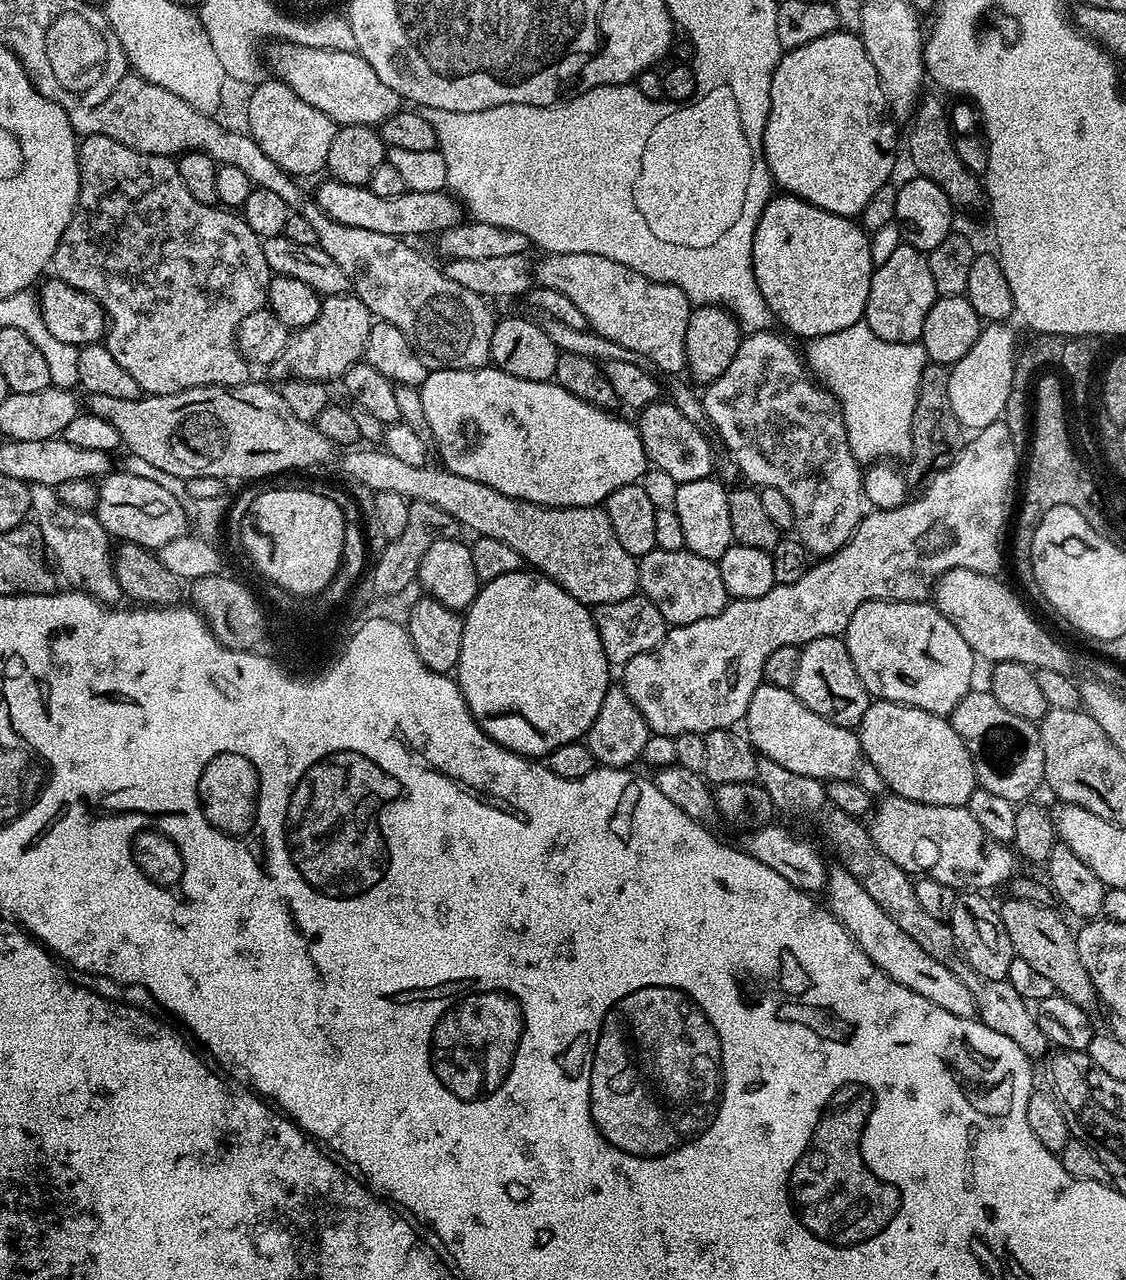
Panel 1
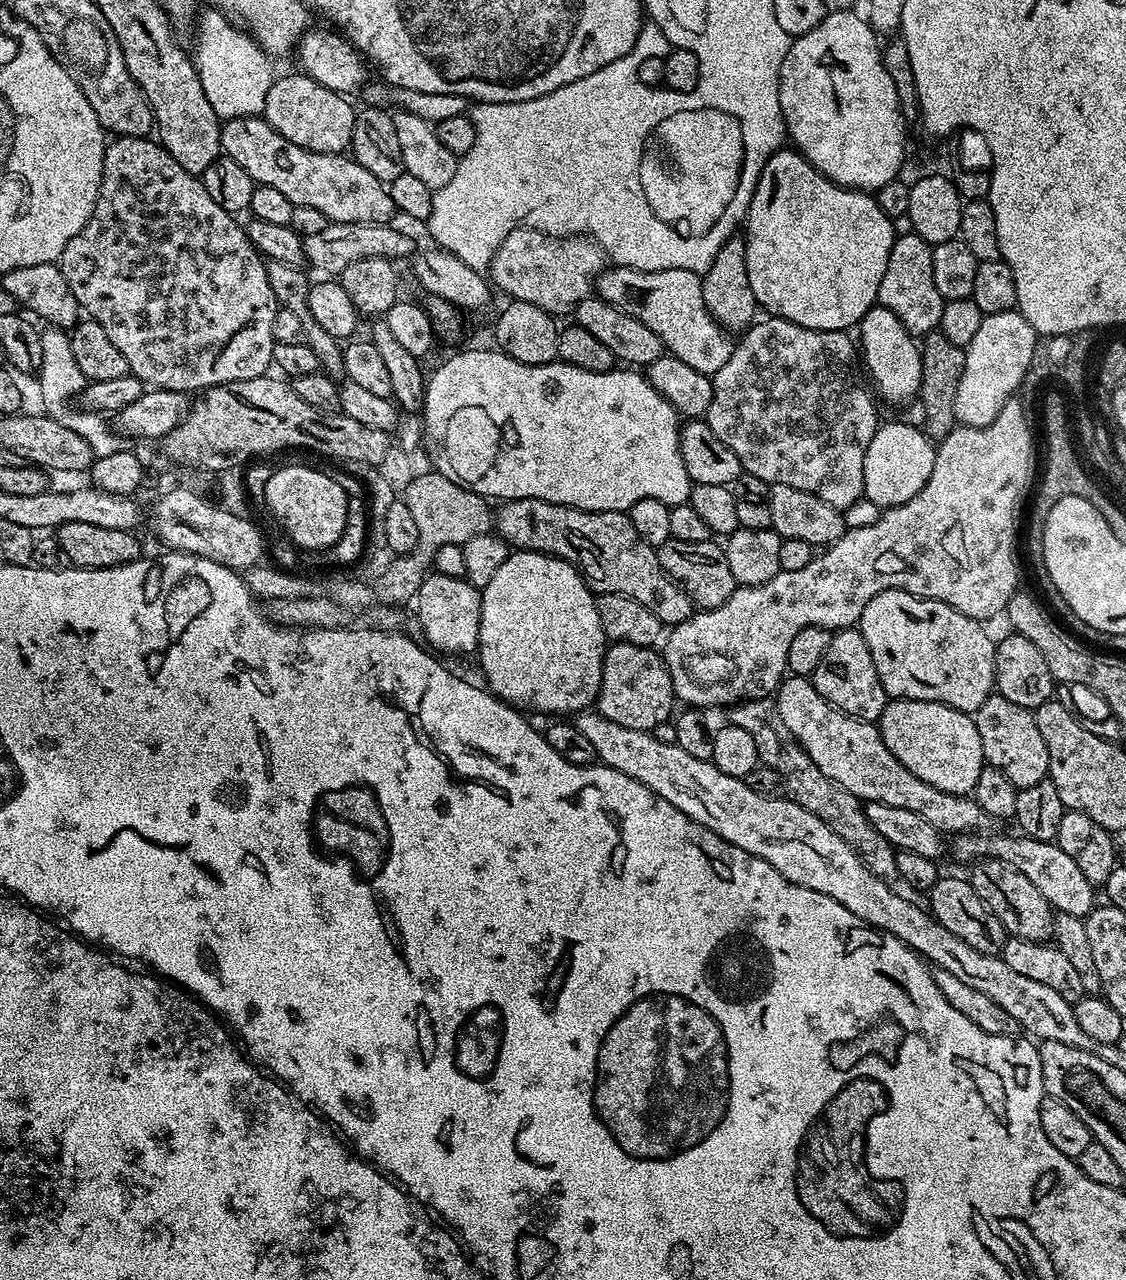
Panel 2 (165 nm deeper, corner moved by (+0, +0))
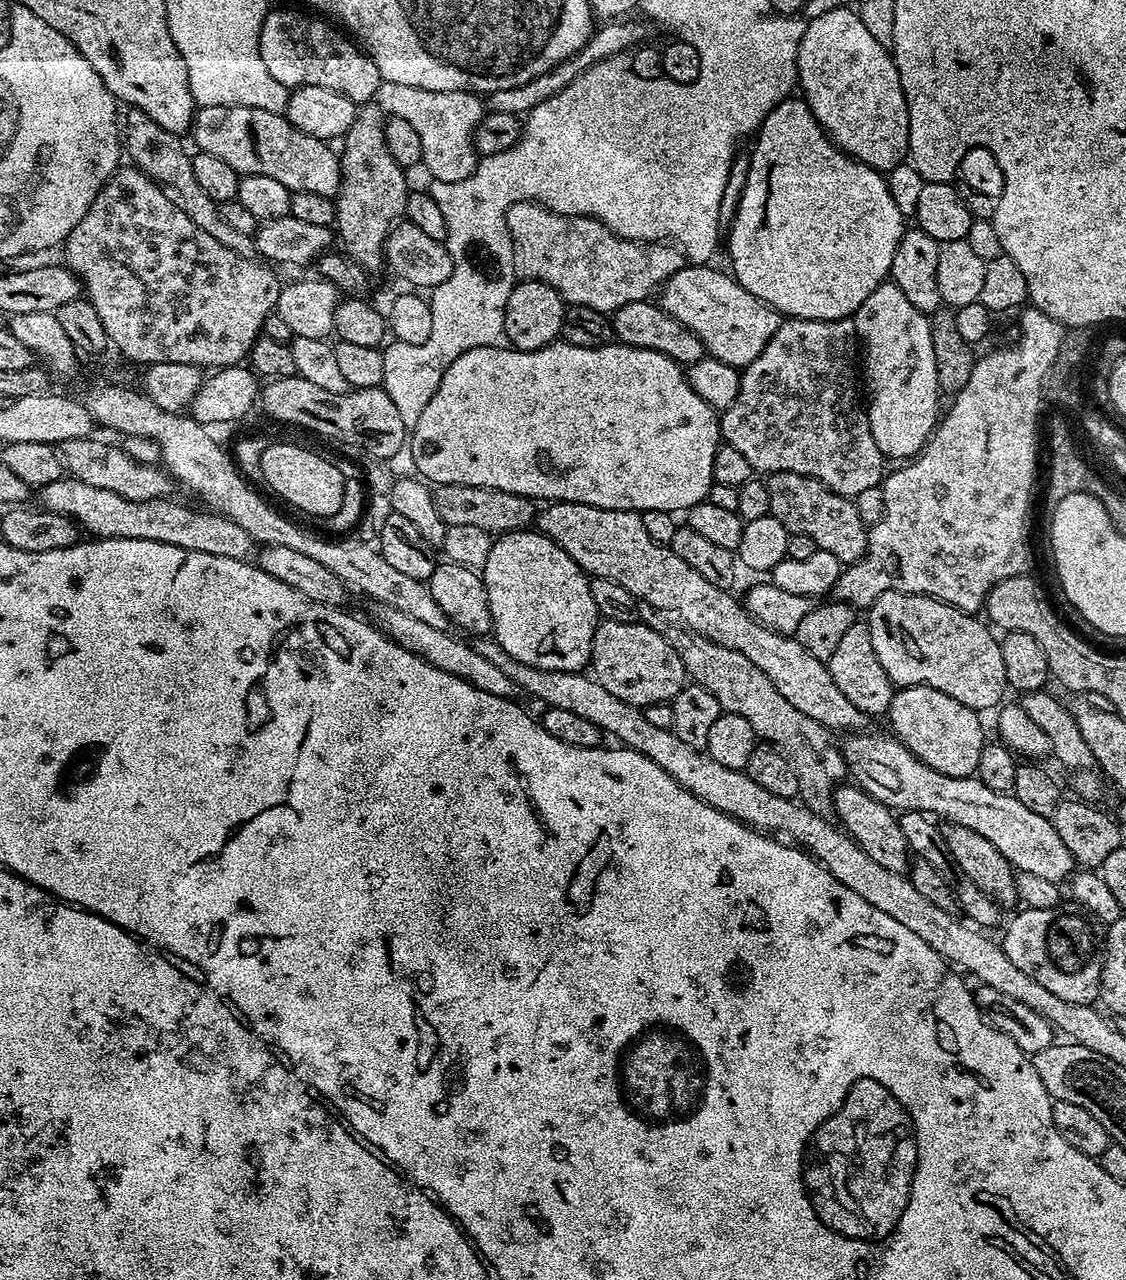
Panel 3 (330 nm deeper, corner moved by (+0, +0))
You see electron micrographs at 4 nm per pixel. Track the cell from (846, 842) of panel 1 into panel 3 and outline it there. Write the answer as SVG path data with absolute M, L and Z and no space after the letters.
M641 603L639 623L650 626L650 630L658 630L662 638L672 643L674 650L678 650L678 658L682 658L685 673L695 683L710 690L710 694L718 698L723 711L746 718L761 741L771 744L787 758L790 766L794 766L794 774L798 774L799 799L803 804L820 816L831 817L834 812L832 793L846 780L844 754L832 729L822 726L822 722L814 722L814 718L790 706L790 702L778 694L778 686L774 686L774 682L770 682L770 678L766 678L766 674L762 674L762 670L746 658L746 654L726 650L726 646L718 646L718 642L699 636L681 626L672 613Z

